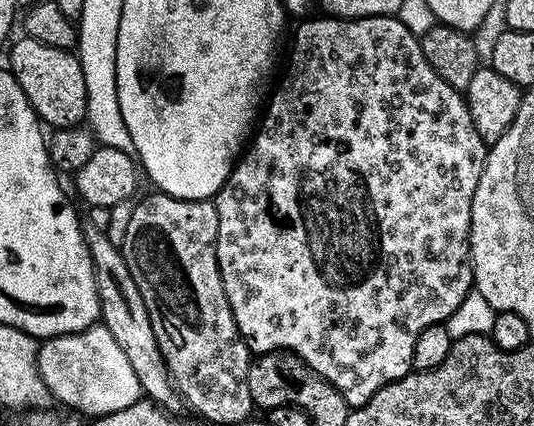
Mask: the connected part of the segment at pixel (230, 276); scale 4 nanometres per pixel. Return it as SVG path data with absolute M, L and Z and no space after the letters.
M309 16L297 24L301 25L297 27L296 38L292 41L292 54L288 57L284 78L280 81L280 90L273 97L271 94L267 98L254 140L247 146L243 156L233 164L232 174L224 186L216 192L216 258L234 323L249 354L283 351L301 357L311 369L322 375L322 379L342 391L349 407L355 407L365 405L391 381L402 379L413 372L412 356L418 335L422 335L427 325L447 322L448 316L458 311L458 303L462 303L462 299L473 292L472 258L468 251L468 240L472 206L477 200L478 183L486 164L486 143L482 135L474 131L474 119L470 119L468 103L461 90L450 87L450 83L446 83L446 79L442 79L434 67L426 63L420 37L404 26L399 16L319 16Z

